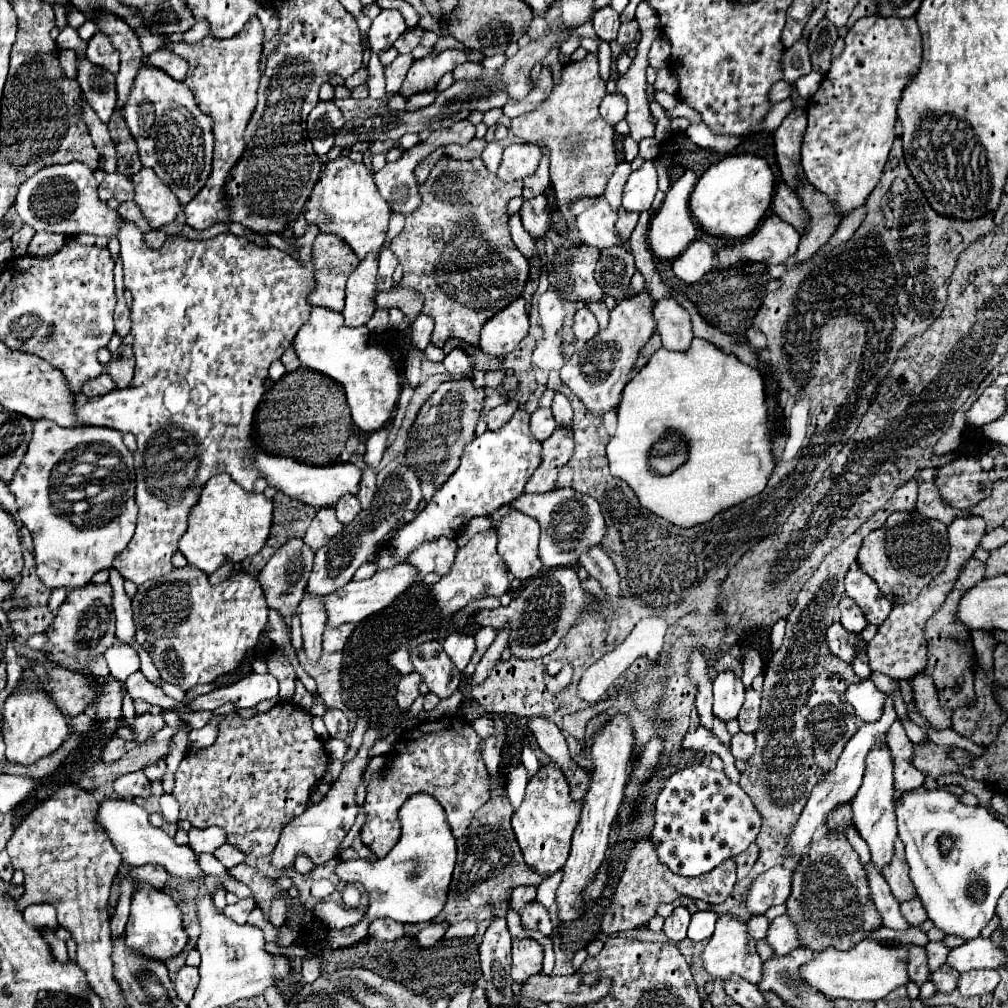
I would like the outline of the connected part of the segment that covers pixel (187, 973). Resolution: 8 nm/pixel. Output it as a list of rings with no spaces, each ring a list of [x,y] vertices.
[[[183,966],[175,978],[175,992],[183,1002],[189,1002],[199,984],[199,968]]]

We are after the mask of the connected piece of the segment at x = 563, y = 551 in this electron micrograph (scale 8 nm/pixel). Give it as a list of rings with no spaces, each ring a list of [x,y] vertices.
[[[573,488],[553,490],[545,494],[521,494],[509,504],[503,504],[497,512],[489,516],[491,524],[497,526],[509,510],[519,510],[531,518],[535,518],[541,524],[541,544],[539,544],[539,556],[545,568],[561,568],[571,566],[577,562],[577,558],[593,544],[601,544],[601,538],[605,534],[605,522],[603,514],[597,506],[597,502],[589,496],[577,494]]]

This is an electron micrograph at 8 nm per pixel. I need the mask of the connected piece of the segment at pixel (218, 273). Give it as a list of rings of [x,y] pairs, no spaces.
[[[121,222],[121,230],[119,230],[119,242],[121,242],[121,260],[123,260],[123,274],[125,274],[125,288],[131,292],[133,296],[133,306],[131,306],[131,334],[135,338],[133,344],[133,352],[137,358],[137,366],[135,366],[135,378],[131,382],[129,388],[117,388],[105,396],[101,396],[97,402],[85,402],[83,406],[75,408],[75,416],[77,422],[81,426],[101,426],[101,428],[113,428],[119,432],[131,432],[137,438],[137,450],[135,450],[135,472],[137,472],[137,506],[139,506],[139,518],[137,518],[137,530],[135,536],[131,538],[131,542],[127,544],[127,550],[123,550],[117,558],[115,558],[115,568],[117,572],[125,578],[131,580],[135,586],[141,586],[147,580],[159,578],[167,572],[173,570],[171,558],[177,552],[177,544],[179,538],[187,532],[187,516],[191,512],[191,508],[199,502],[199,494],[203,490],[203,486],[207,484],[207,480],[215,474],[227,472],[231,474],[233,480],[237,480],[241,486],[245,486],[245,490],[249,492],[263,492],[267,488],[267,480],[261,476],[261,472],[255,468],[255,456],[253,456],[253,436],[251,436],[251,422],[253,422],[253,414],[257,404],[261,402],[263,394],[265,394],[265,380],[269,378],[269,366],[271,362],[279,360],[281,354],[291,346],[297,330],[307,322],[309,318],[309,302],[307,296],[313,290],[313,260],[311,260],[311,244],[313,238],[319,234],[319,230],[309,224],[305,236],[297,238],[295,242],[295,258],[269,246],[269,248],[261,248],[255,246],[253,242],[249,242],[247,238],[239,238],[233,234],[219,234],[211,240],[191,240],[185,236],[167,236],[165,244],[159,250],[151,250],[145,246],[141,230],[133,224],[133,222]]]

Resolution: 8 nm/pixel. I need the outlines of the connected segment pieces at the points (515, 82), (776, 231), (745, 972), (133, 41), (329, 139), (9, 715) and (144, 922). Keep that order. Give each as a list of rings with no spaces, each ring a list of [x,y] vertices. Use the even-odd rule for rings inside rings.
[[[547,32],[543,38],[529,42],[525,48],[521,48],[513,58],[507,60],[507,64],[501,68],[501,78],[505,82],[505,90],[509,90],[509,96],[513,100],[523,100],[531,92],[531,70],[541,64],[541,60],[553,50],[561,48],[567,36],[561,32]]]
[[[775,214],[767,216],[753,236],[737,242],[723,244],[717,252],[719,264],[727,270],[733,262],[745,258],[763,264],[785,264],[799,246],[799,234],[787,222],[781,222]]]
[[[731,914],[719,916],[719,920],[715,924],[715,932],[703,950],[705,970],[717,978],[737,974],[737,976],[745,978],[747,982],[757,984],[761,980],[761,964],[763,962],[755,950],[755,940],[747,934],[747,922],[741,922],[739,918],[735,918]]]
[[[101,14],[97,18],[97,26],[111,38],[113,46],[121,54],[121,70],[117,74],[117,110],[121,110],[127,104],[129,92],[133,88],[133,82],[137,78],[145,54],[141,52],[137,34],[121,18],[111,14]]]
[[[319,102],[309,114],[307,132],[317,156],[325,156],[335,144],[335,134],[343,128],[345,118],[333,102]]]
[[[13,694],[3,708],[3,740],[7,744],[7,760],[13,764],[31,766],[37,760],[53,754],[69,736],[67,720],[57,714],[57,706],[45,698],[45,694]]]
[[[139,884],[131,898],[131,916],[125,930],[127,948],[131,948],[133,952],[149,960],[167,962],[183,952],[183,948],[187,946],[187,940],[189,936],[185,934],[185,928],[183,928],[183,914],[175,904],[175,900],[169,894],[163,894],[151,888],[149,884]]]

